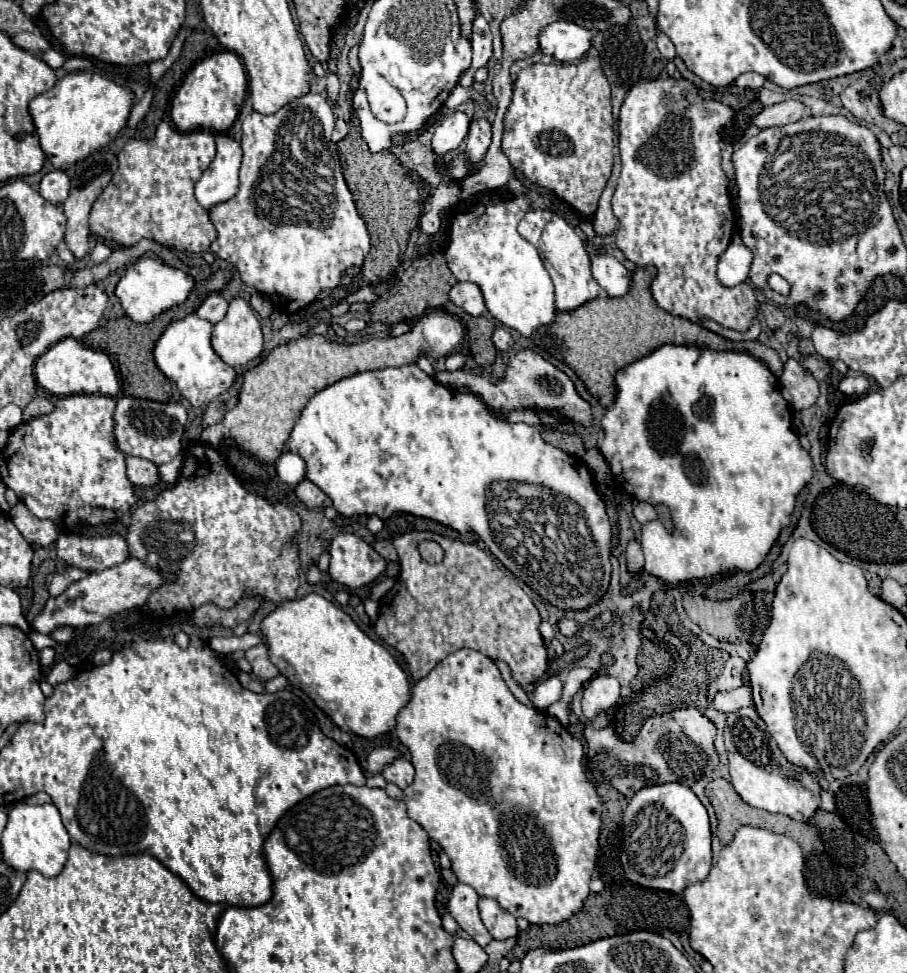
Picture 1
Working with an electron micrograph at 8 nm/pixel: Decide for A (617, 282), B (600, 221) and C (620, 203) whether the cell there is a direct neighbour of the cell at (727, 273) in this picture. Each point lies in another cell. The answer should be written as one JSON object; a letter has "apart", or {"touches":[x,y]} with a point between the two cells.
{"A":"apart","B":"apart","C":{"touches":[717,264]}}

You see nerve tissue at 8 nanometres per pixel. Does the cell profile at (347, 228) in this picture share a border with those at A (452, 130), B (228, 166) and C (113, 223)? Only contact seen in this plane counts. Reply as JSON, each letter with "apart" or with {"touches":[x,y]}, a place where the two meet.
{"A":"apart","B":{"touches":[237,177]},"C":{"touches":[214,229]}}

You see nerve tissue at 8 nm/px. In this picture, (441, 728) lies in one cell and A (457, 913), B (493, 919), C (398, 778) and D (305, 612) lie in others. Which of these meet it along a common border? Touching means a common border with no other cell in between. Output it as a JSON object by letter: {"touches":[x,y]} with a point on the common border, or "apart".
{"A":{"touches":[469,885]},"B":{"touches":[499,904]},"C":{"touches":[414,772]},"D":{"touches":[404,706]}}

